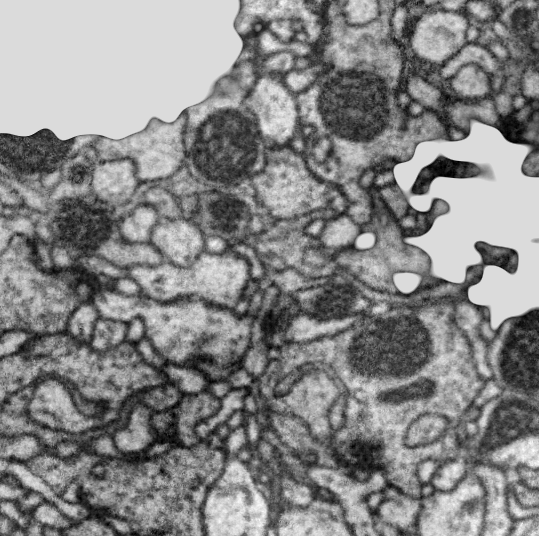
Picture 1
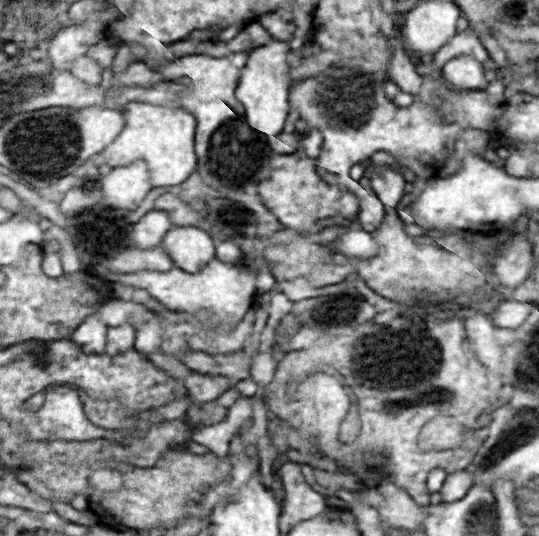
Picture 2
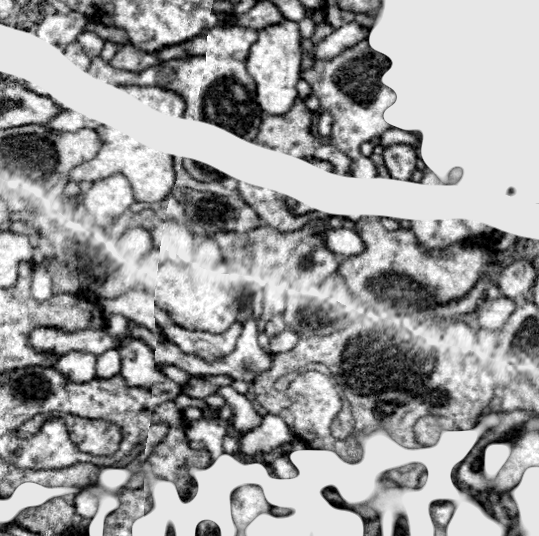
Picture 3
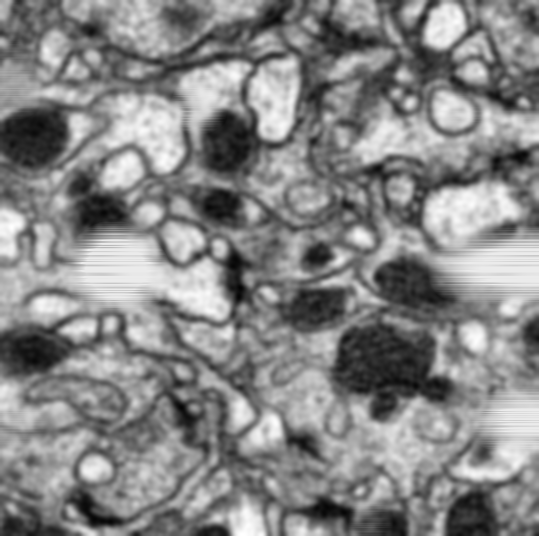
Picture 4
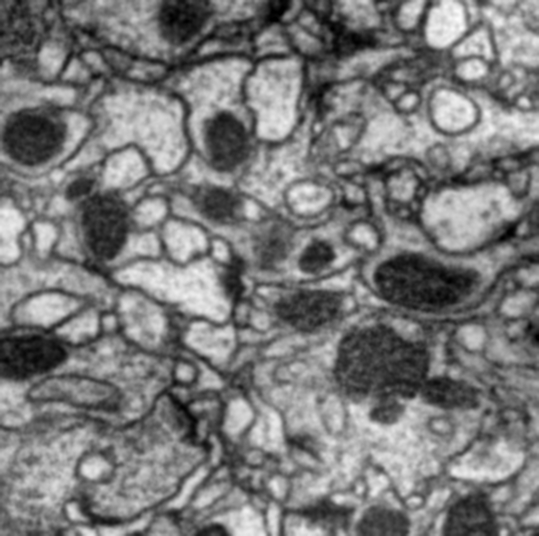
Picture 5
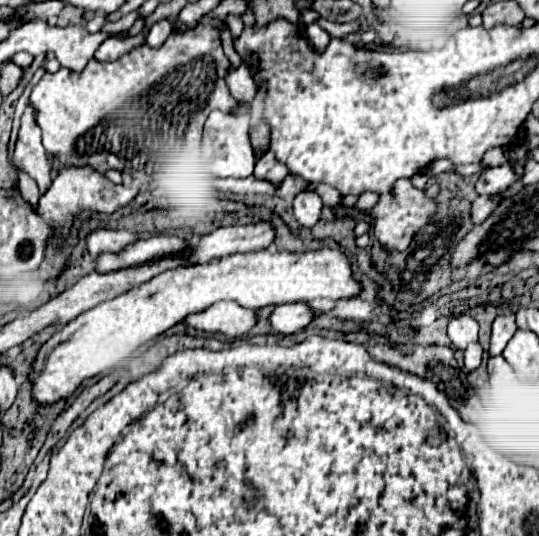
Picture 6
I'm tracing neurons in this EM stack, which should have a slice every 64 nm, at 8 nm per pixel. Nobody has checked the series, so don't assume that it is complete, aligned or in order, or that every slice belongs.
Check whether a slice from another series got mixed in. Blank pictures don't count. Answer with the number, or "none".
6

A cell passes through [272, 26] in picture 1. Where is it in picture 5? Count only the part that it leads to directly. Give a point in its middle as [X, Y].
[306, 44]

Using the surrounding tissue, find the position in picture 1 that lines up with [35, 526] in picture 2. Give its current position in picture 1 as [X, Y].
[25, 519]

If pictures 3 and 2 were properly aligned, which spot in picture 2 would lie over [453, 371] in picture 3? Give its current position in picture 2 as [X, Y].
[462, 370]

